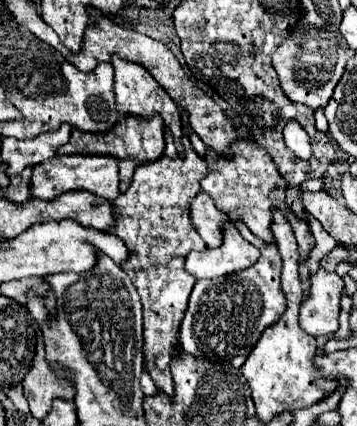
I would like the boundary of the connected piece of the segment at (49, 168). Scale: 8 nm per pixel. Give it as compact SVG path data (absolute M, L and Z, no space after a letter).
M56 154L52 160L46 160L44 164L38 164L36 168L32 168L32 196L40 200L52 200L60 196L62 192L88 190L112 202L120 194L118 164L120 160L112 160L112 156L60 156Z

